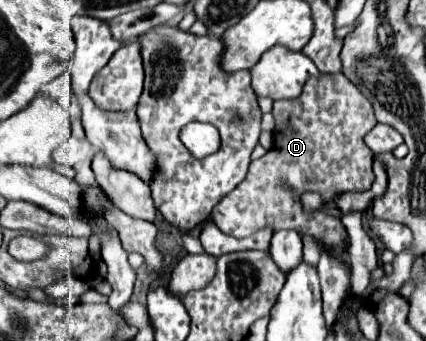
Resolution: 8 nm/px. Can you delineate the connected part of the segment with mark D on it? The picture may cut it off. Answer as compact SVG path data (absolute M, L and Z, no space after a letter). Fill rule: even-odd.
M320 74L304 84L304 90L298 98L274 102L272 114L276 120L272 150L268 150L260 160L254 160L252 166L248 168L248 178L244 178L244 182L240 182L240 186L236 186L236 190L232 190L228 198L222 198L216 204L216 210L212 210L214 224L224 234L236 238L246 238L248 234L254 234L264 226L270 226L272 230L292 228L302 236L312 236L314 240L318 240L322 252L340 250L340 254L344 254L344 260L348 262L348 232L340 218L326 212L326 206L334 204L332 198L336 198L336 194L364 192L370 190L374 182L374 172L372 172L374 154L364 144L364 136L376 124L372 104L356 90L356 86L344 74ZM304 192L320 194L322 206L314 212L302 210L300 198Z

